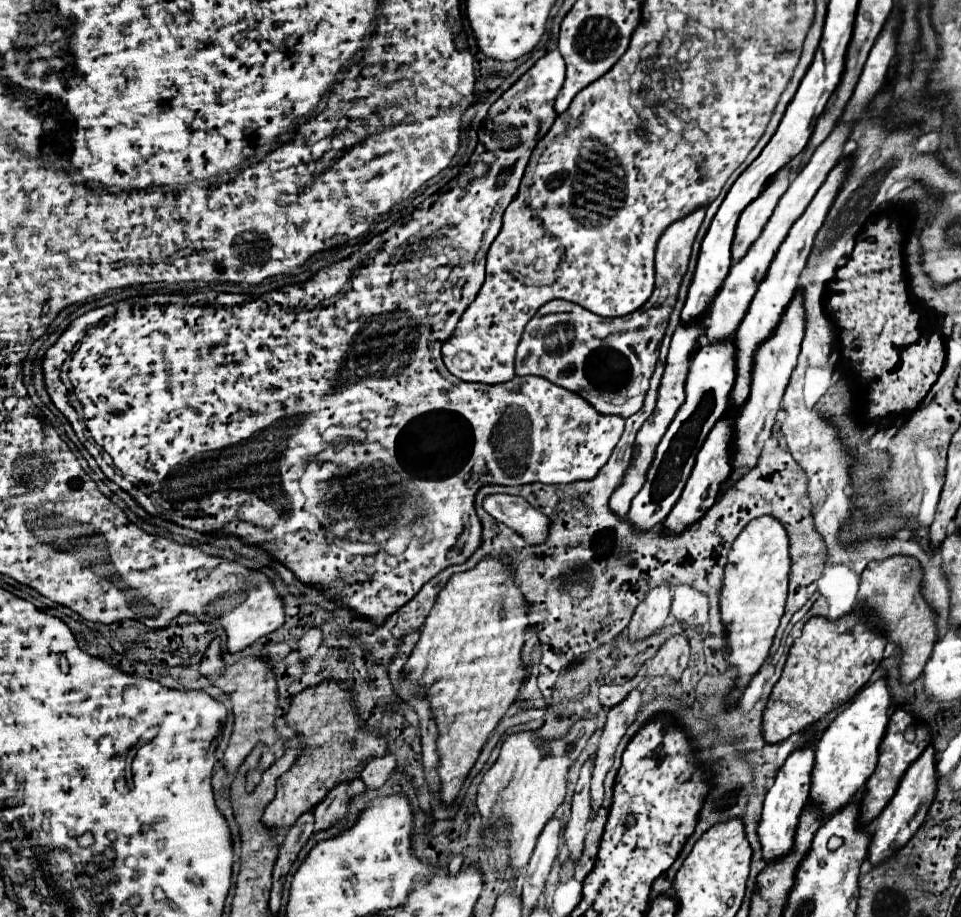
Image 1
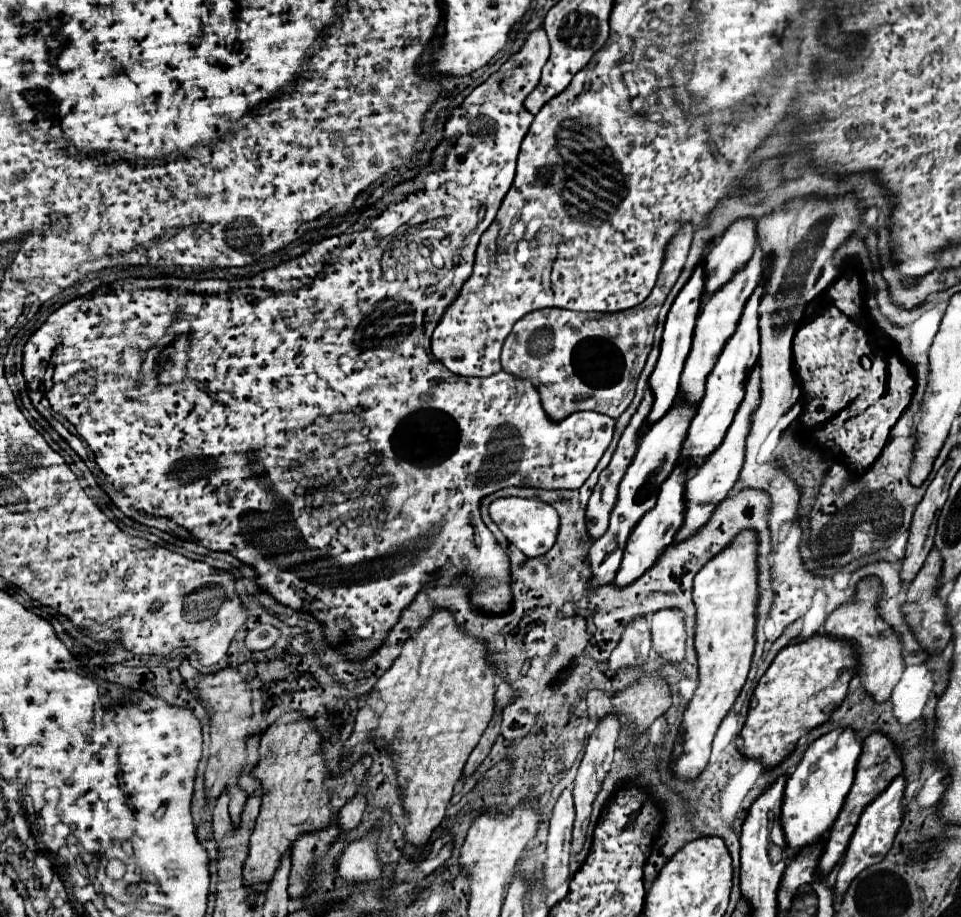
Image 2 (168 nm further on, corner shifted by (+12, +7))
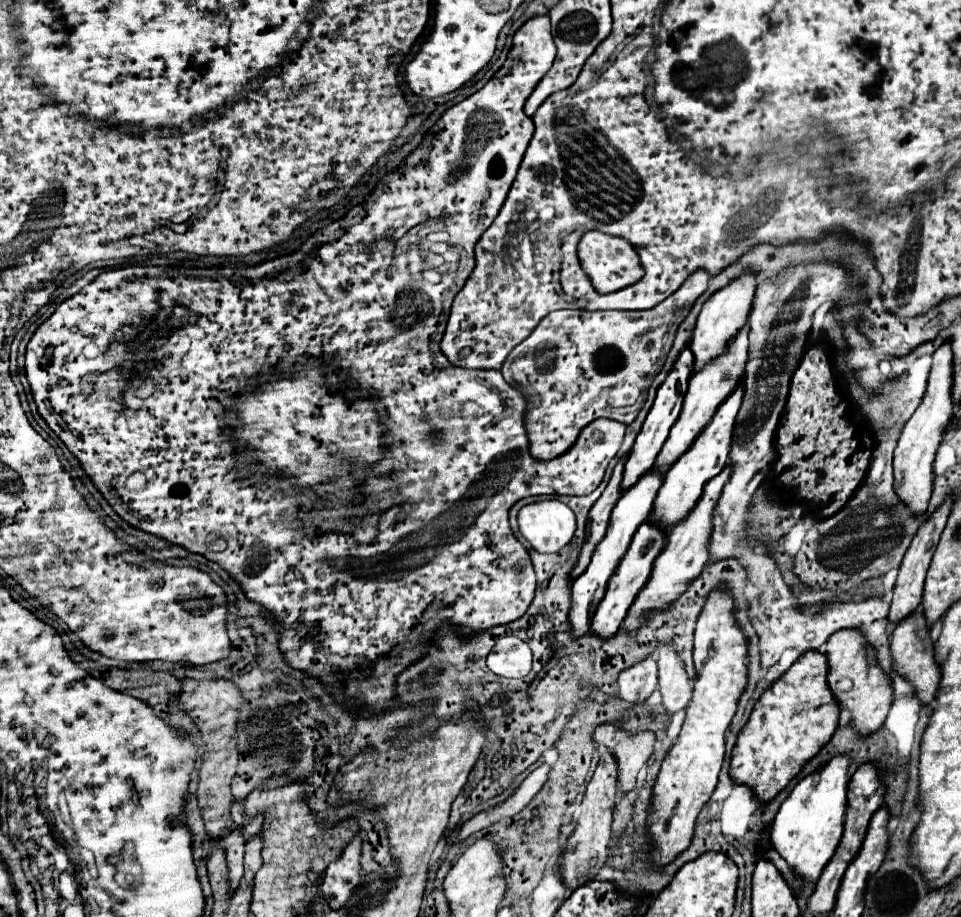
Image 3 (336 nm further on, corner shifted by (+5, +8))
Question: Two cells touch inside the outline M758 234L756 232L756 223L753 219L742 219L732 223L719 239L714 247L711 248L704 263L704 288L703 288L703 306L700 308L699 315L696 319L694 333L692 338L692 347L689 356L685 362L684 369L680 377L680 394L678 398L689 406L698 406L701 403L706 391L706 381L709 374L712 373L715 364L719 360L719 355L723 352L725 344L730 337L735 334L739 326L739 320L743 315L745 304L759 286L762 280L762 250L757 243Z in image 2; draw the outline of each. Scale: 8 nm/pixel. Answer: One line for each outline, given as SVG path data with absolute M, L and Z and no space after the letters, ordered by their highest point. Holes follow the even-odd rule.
M753 219L732 223L711 248L704 263L704 288L702 300L710 299L722 287L748 266L756 252L758 234Z
M757 243L756 252L748 261L748 266L734 275L734 279L726 283L722 290L717 291L717 294L703 301L703 306L700 308L694 327L692 347L680 377L680 394L678 394L678 398L682 402L688 403L689 406L698 406L701 403L703 396L705 396L707 378L719 360L719 355L723 352L725 344L735 334L745 304L751 298L756 287L759 286L760 280L763 279L762 274L762 250Z

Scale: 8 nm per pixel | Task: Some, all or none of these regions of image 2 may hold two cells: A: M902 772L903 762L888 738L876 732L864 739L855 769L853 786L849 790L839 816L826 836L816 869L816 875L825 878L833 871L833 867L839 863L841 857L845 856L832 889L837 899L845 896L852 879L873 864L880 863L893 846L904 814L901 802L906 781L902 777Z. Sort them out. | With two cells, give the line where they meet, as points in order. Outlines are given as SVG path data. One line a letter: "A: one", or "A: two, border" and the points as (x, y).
A: two, border (901, 774), (862, 811), (850, 836), (844, 855)

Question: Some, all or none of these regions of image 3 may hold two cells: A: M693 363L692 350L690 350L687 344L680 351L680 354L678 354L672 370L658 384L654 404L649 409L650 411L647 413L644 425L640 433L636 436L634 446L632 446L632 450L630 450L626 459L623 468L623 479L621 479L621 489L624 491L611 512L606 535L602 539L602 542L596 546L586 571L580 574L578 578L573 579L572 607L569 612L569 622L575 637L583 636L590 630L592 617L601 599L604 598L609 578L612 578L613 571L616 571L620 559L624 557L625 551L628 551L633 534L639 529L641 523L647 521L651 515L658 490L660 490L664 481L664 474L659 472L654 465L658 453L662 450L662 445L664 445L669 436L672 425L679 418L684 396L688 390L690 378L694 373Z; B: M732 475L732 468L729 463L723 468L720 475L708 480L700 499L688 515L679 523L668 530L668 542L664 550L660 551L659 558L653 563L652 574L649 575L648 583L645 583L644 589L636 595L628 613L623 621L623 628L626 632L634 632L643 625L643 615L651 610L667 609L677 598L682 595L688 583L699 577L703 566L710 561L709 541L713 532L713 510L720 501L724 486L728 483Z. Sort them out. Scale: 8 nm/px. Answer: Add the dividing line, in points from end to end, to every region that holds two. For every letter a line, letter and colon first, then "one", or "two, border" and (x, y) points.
A: two, border (654, 466), (634, 484), (624, 490)
B: one

